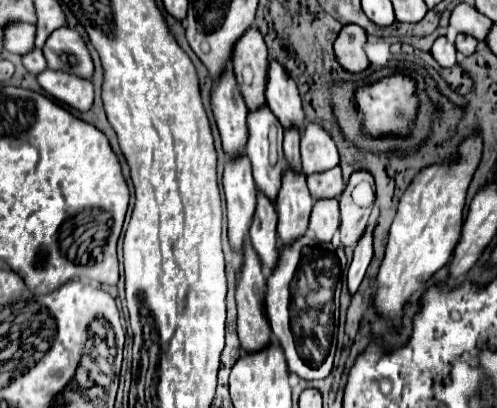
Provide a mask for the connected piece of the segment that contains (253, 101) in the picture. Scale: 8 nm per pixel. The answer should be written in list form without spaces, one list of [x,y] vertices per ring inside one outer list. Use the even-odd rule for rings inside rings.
[[[248,29],[234,49],[234,75],[240,93],[250,111],[256,111],[266,103],[266,83],[268,83],[268,51],[260,31]]]

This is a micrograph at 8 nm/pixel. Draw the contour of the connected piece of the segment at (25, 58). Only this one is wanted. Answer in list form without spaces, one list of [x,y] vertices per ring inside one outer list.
[[[34,47],[32,51],[28,51],[26,55],[22,55],[22,63],[24,63],[24,67],[26,67],[30,73],[34,73],[34,75],[38,75],[40,71],[46,69],[46,59],[44,59],[42,51],[36,49],[36,47]]]

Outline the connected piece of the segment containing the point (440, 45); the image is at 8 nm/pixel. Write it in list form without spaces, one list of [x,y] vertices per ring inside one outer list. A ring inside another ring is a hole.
[[[438,37],[430,49],[432,57],[440,63],[440,67],[456,65],[456,47],[446,37]]]

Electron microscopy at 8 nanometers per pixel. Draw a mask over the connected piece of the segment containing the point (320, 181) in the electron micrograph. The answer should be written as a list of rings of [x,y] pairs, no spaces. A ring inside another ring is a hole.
[[[340,165],[336,169],[330,169],[328,173],[316,173],[312,177],[306,179],[308,181],[308,189],[312,199],[338,199],[340,193],[344,191],[344,183],[342,183],[342,173],[340,173]]]

